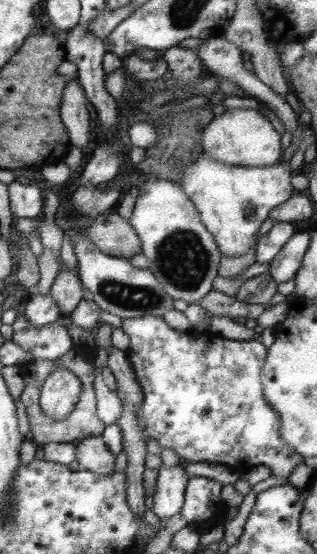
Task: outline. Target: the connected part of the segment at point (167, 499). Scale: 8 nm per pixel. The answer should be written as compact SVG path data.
M161 464L156 471L151 510L156 518L164 521L179 512L190 476L179 465L164 466Z

